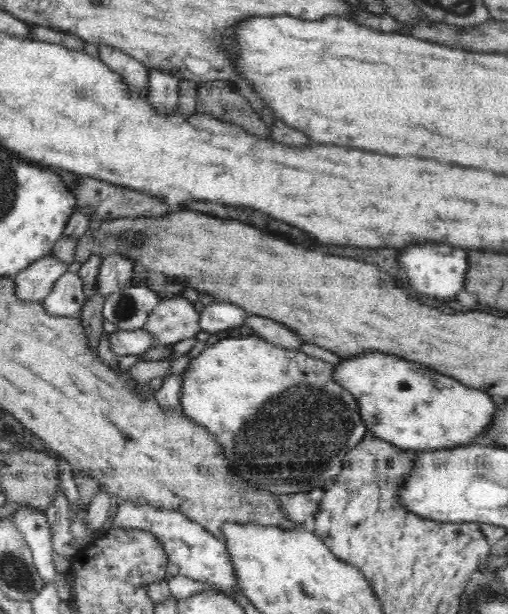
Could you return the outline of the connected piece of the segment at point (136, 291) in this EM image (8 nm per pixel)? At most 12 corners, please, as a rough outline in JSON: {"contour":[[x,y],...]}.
{"contour":[[135,282],[104,299],[104,320],[143,329],[161,300]]}

